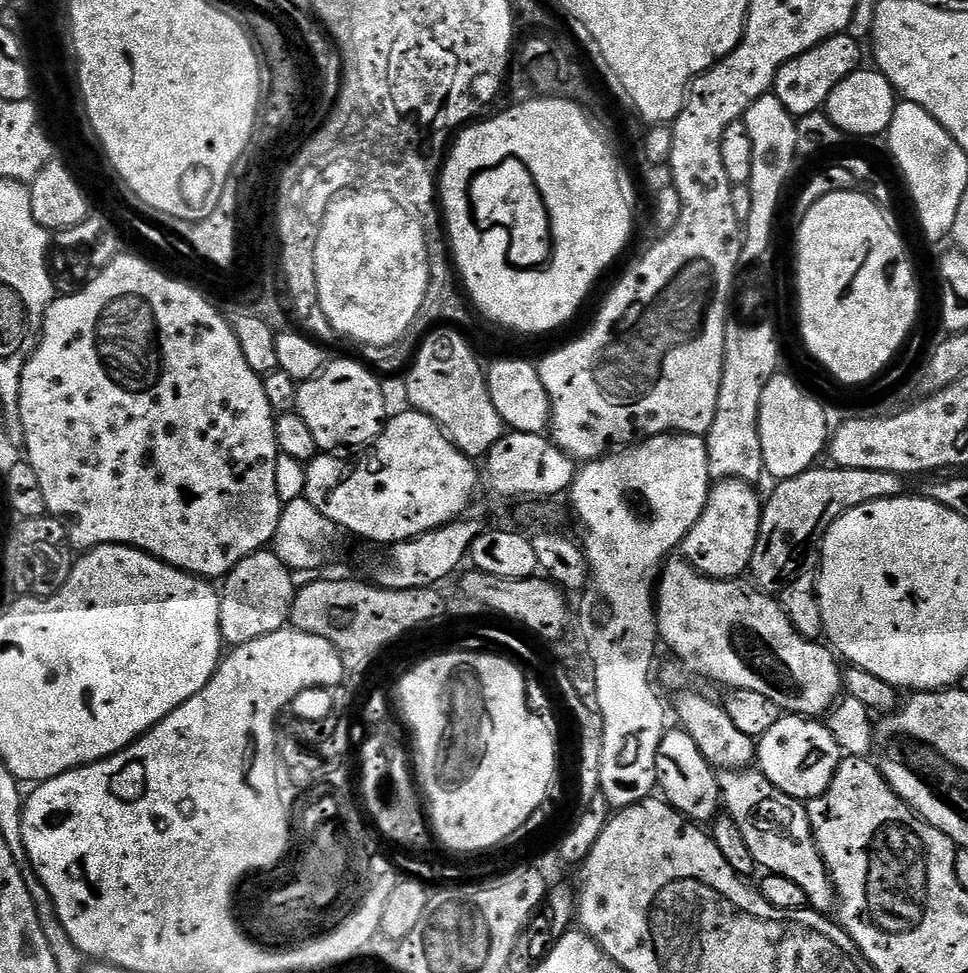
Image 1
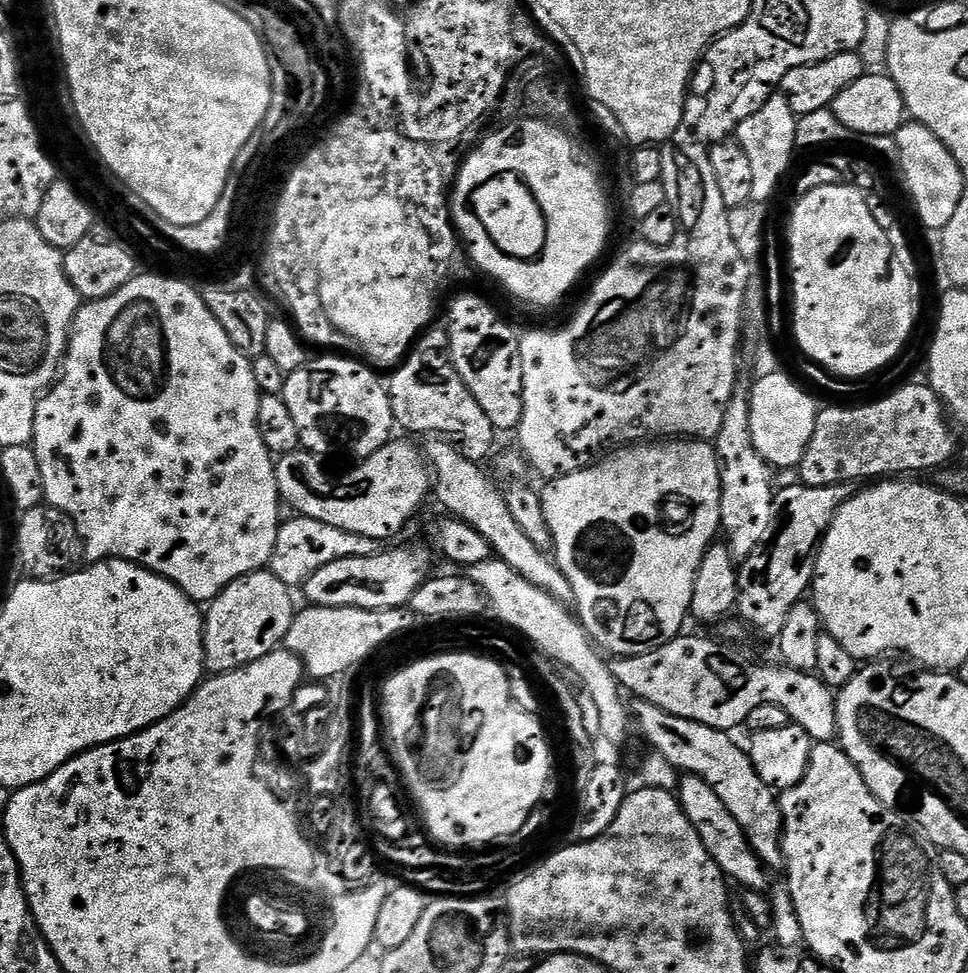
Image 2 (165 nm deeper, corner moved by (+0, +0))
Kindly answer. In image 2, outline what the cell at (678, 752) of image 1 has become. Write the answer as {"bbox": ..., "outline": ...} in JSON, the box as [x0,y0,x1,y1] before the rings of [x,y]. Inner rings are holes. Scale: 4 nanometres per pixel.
{"bbox":[678,774,804,949],"outline":[[[684,774],[678,780],[678,799],[681,810],[694,826],[698,838],[702,838],[702,846],[706,846],[706,850],[714,858],[714,862],[720,867],[720,871],[724,873],[725,877],[729,881],[737,880],[744,890],[770,893],[772,904],[770,932],[776,935],[777,942],[781,944],[779,947],[781,949],[801,947],[804,944],[802,926],[798,922],[798,914],[794,910],[794,902],[790,898],[787,887],[780,886],[773,892],[770,891],[773,873],[767,864],[760,861],[760,856],[750,846],[742,826],[738,826],[734,814],[730,814],[730,810],[726,810],[726,802],[722,802],[722,798],[718,798],[715,787],[707,784],[700,776]]]}

